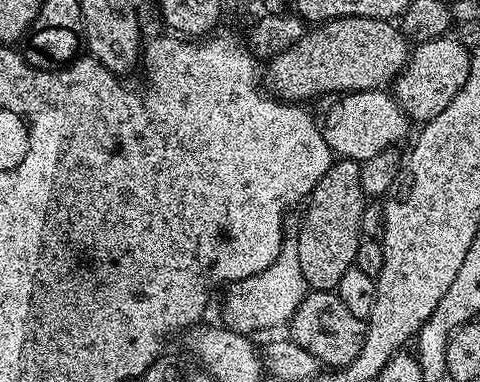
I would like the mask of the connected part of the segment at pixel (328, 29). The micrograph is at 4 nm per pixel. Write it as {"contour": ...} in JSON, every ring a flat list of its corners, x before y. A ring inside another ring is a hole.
{"contour":[[338,18,307,30,291,47,271,58,264,67,264,83,269,94,283,101,306,101,302,99,330,95,333,91,380,91,393,84,407,58,408,40,393,22]]}

